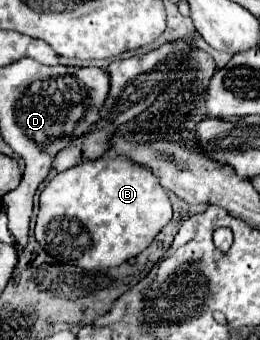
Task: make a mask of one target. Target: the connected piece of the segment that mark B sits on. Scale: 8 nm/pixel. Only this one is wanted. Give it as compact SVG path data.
M100 157L58 173L40 193L36 241L48 255L82 269L106 269L142 253L172 219L172 205L158 177L128 159Z

